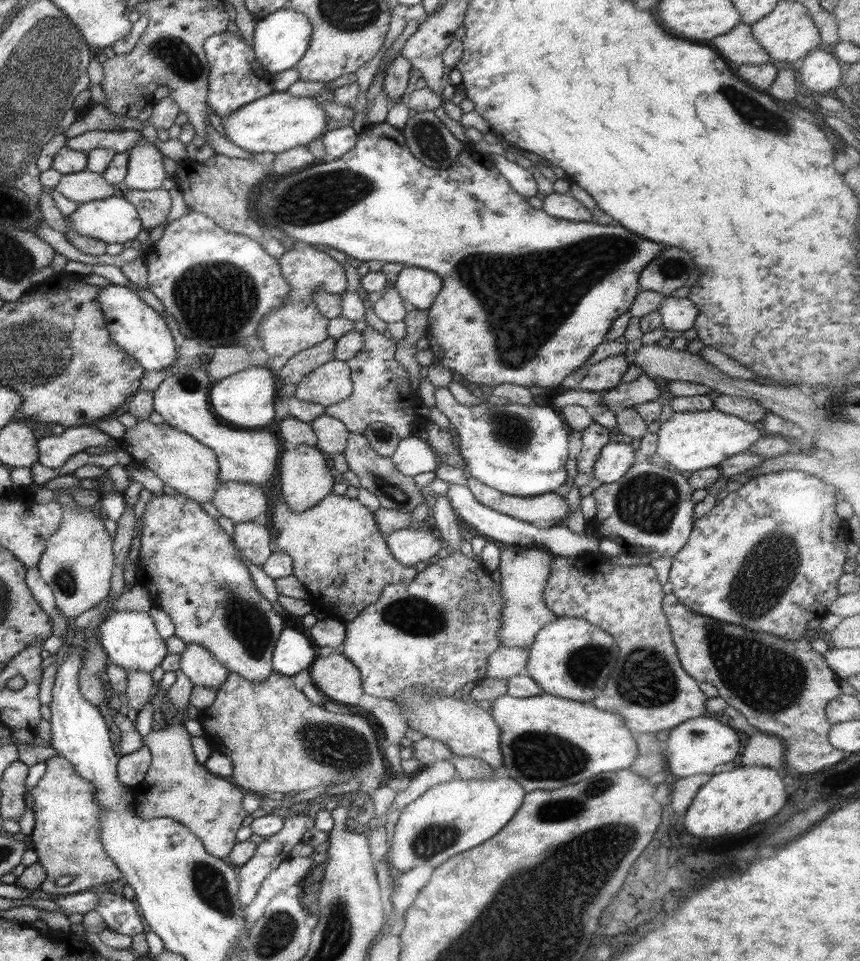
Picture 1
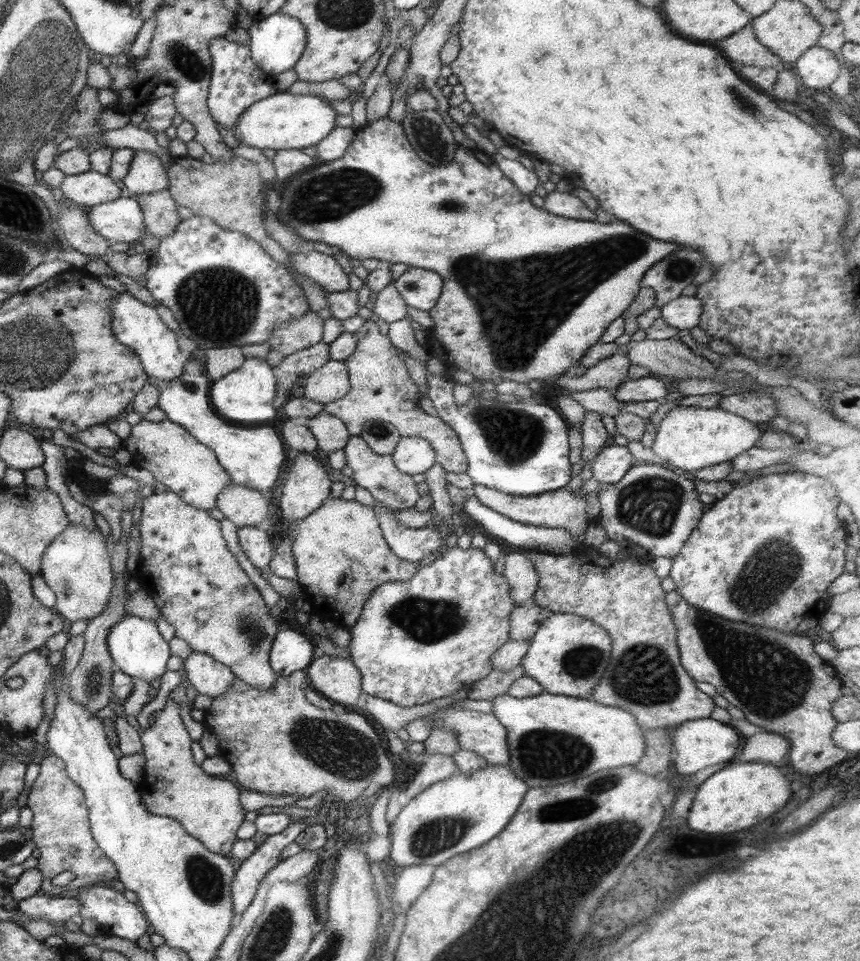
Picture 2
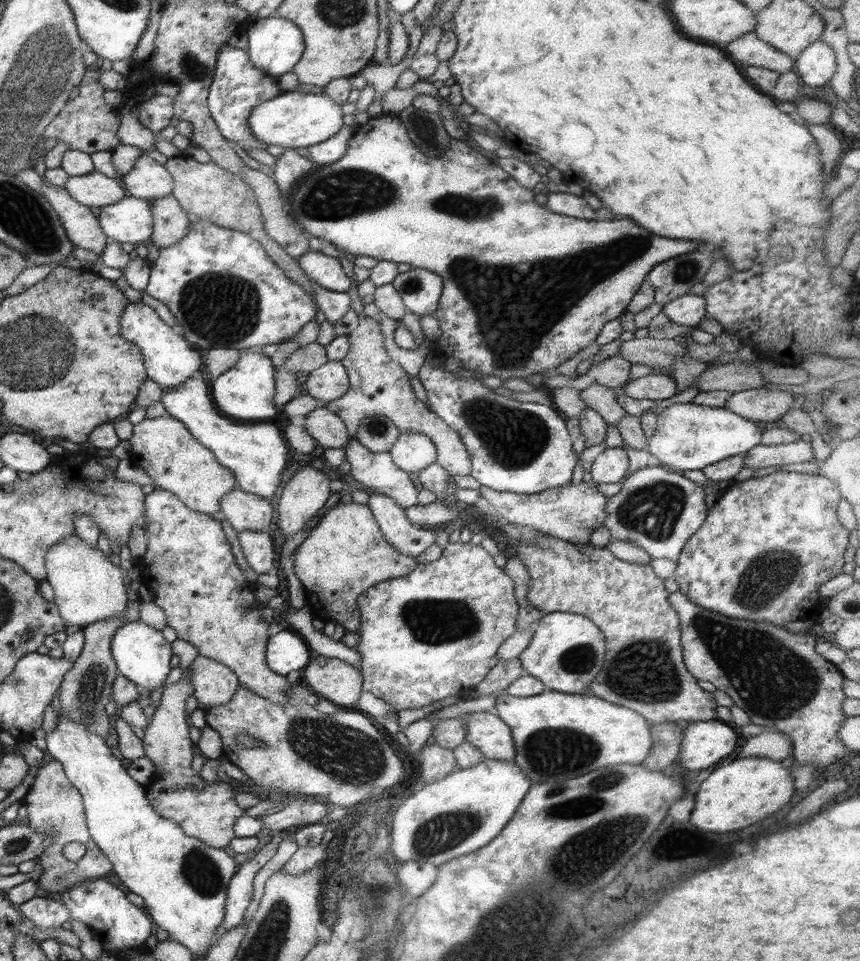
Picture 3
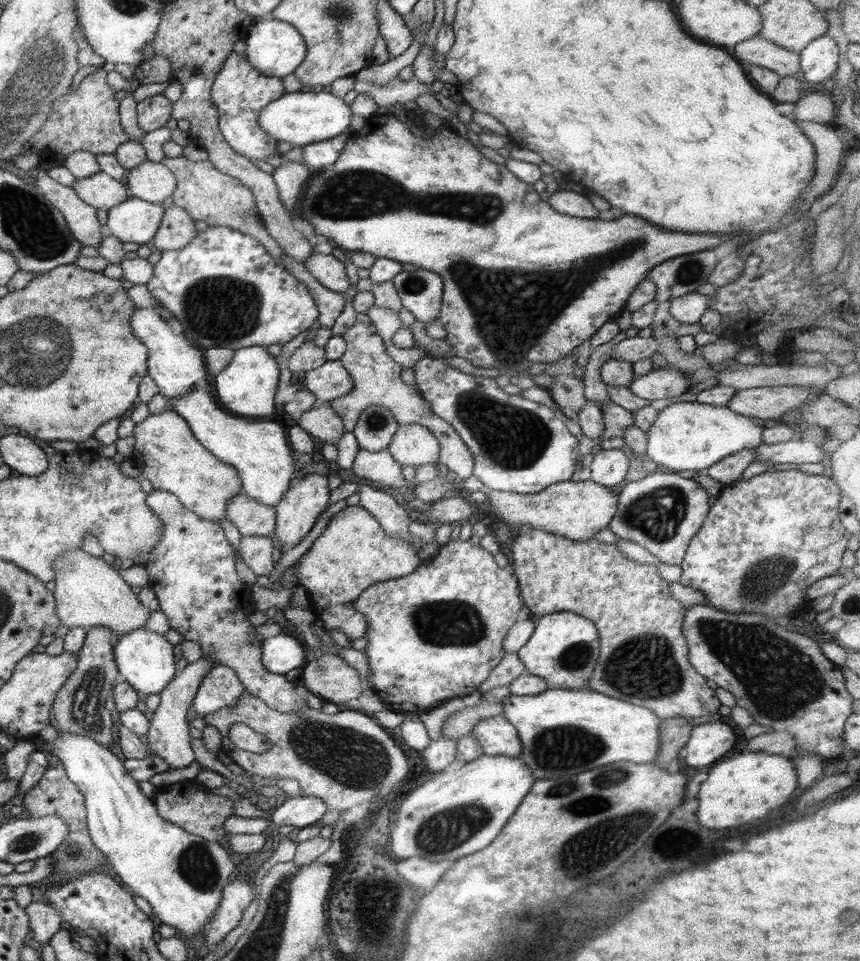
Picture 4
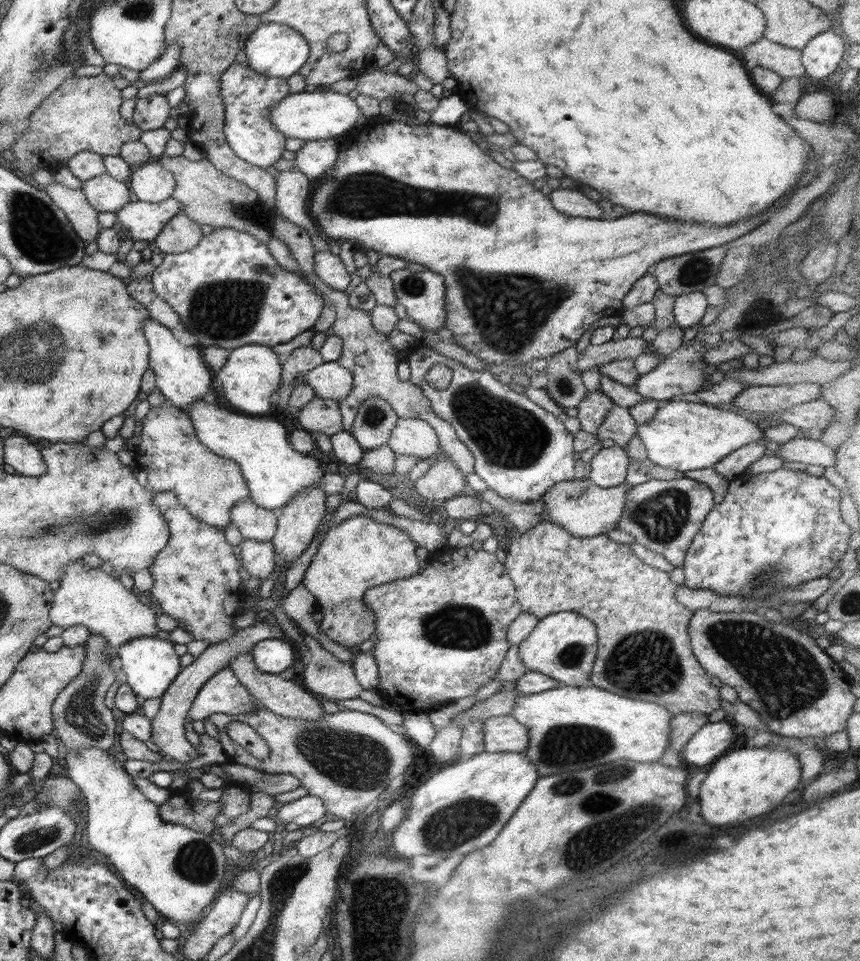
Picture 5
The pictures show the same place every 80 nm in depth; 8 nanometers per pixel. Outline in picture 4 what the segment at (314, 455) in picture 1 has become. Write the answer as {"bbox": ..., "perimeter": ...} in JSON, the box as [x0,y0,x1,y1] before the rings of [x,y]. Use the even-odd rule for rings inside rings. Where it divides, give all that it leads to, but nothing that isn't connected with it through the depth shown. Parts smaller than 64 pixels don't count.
{"bbox":[273,473,329,550],"perimeter":[[[307,473],[293,486],[288,486],[275,504],[276,512],[273,541],[282,550],[290,549],[297,544],[313,526],[315,518],[325,509],[329,498],[328,480],[318,473]]]}

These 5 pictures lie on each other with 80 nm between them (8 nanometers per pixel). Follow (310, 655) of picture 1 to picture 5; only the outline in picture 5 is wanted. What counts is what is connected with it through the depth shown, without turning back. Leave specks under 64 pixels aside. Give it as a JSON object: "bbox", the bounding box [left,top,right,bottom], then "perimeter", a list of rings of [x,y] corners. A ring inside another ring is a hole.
{"bbox":[250,639,298,675],"perimeter":[[[265,639],[255,644],[250,653],[255,666],[264,673],[277,675],[298,661],[297,650],[289,640]]]}

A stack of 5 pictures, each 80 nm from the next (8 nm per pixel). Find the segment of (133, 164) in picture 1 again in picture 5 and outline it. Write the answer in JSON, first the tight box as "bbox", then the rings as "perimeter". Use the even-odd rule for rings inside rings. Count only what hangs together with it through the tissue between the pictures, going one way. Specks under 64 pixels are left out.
{"bbox":[127,162,175,204],"perimeter":[[[160,162],[131,168],[127,185],[133,199],[151,204],[172,197],[175,193],[173,175]]]}

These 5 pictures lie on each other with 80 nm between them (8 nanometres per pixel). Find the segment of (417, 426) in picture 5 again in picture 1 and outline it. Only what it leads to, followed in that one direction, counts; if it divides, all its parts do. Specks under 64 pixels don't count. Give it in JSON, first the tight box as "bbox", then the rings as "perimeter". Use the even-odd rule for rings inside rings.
{"bbox":[390,434,437,478],"perimeter":[[[412,434],[400,440],[390,461],[401,474],[413,478],[423,472],[435,471],[437,458],[431,450],[428,444]]]}

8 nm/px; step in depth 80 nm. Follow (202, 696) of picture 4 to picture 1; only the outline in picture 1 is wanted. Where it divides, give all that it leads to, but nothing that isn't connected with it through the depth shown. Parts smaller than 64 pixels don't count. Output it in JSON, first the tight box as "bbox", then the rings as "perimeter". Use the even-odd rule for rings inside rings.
{"bbox":[178,643,226,690],"perimeter":[[[185,643],[185,649],[179,655],[178,665],[179,670],[193,686],[217,690],[226,679],[226,668],[199,644]]]}

